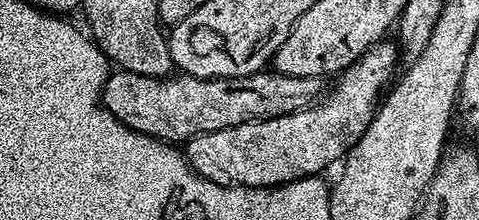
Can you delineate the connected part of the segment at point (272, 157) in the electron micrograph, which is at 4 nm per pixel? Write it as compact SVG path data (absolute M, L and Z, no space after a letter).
M384 39L362 53L348 69L338 74L336 81L339 82L332 89L330 86L326 96L309 109L245 122L189 139L185 156L191 168L218 185L274 188L278 184L322 174L322 169L329 168L334 161L342 162L369 127L385 90L396 76L399 51L389 42Z

